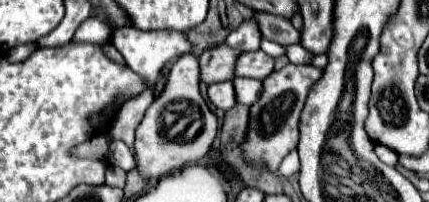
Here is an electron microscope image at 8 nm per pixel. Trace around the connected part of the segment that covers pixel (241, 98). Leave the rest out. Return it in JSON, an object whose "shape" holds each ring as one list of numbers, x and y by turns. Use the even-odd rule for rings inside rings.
{"shape":[[235,78,233,80,235,86,235,96,239,104,255,104,255,100,259,100,261,96,261,82,259,80,251,80,251,78]]}

